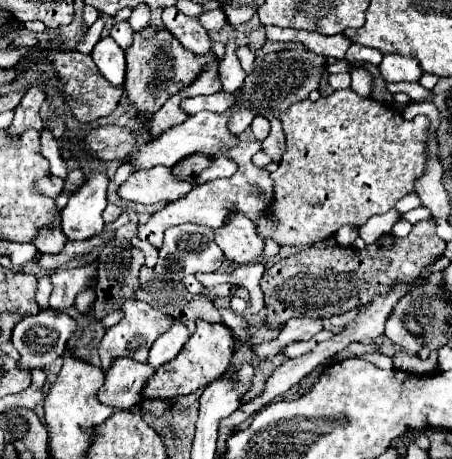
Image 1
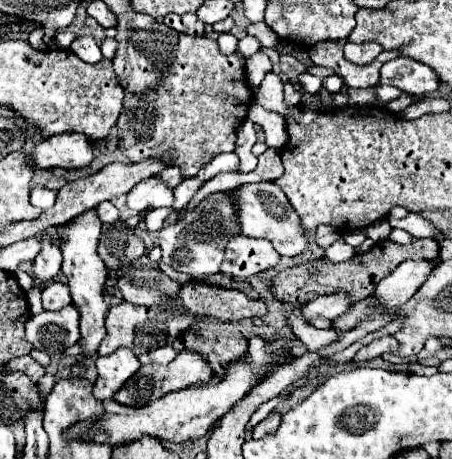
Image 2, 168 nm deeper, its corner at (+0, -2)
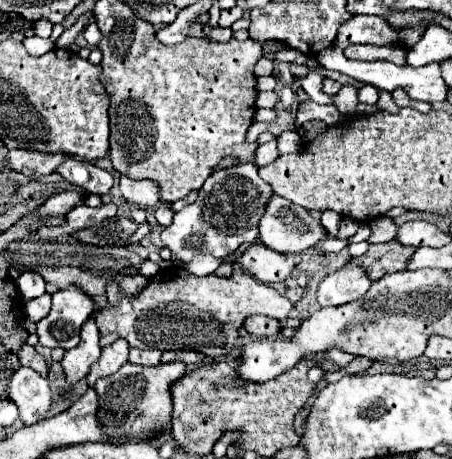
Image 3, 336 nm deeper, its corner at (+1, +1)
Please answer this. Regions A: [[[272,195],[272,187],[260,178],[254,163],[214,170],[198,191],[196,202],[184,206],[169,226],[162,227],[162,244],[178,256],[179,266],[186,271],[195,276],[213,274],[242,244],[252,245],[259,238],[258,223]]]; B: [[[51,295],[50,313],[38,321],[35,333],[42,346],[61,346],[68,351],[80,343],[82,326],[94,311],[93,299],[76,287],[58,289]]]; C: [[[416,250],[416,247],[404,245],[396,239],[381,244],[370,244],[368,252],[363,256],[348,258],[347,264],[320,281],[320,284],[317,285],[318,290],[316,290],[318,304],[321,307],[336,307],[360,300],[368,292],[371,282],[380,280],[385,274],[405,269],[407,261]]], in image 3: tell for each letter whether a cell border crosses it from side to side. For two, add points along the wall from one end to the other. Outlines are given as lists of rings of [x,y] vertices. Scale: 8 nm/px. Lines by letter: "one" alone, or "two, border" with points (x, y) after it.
A: two, border (227, 259), (215, 258), (208, 254), (198, 254), (185, 266)
B: one
C: two, border (347, 263), (357, 264), (371, 281)

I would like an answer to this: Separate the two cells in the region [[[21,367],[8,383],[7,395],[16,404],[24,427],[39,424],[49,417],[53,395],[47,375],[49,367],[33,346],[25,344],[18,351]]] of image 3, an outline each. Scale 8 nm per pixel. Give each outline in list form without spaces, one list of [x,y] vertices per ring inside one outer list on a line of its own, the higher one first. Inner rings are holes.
[[[25,344],[20,351],[18,351],[18,358],[21,367],[32,368],[32,370],[38,372],[43,378],[47,378],[49,367],[46,360],[41,354],[36,352],[33,346]]]
[[[20,367],[8,383],[7,395],[16,404],[24,427],[39,424],[49,417],[53,395],[47,378],[32,368]]]

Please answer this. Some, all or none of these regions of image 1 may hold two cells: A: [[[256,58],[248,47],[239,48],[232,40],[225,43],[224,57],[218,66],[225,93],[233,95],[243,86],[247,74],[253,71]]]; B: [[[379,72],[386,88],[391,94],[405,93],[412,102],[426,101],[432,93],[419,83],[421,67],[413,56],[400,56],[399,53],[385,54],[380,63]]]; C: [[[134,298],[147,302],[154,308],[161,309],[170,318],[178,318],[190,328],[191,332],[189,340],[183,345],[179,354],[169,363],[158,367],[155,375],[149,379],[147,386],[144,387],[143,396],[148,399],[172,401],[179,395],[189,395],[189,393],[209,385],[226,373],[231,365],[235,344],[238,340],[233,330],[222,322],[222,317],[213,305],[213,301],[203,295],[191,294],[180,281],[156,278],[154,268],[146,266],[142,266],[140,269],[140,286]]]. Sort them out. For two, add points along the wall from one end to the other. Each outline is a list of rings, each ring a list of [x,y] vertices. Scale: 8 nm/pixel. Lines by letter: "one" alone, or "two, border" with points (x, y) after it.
A: two, border (238, 47), (235, 50), (236, 58), (247, 73)
B: two, border (418, 81), (400, 80), (386, 83)
C: two, border (221, 322), (198, 319), (191, 333)

